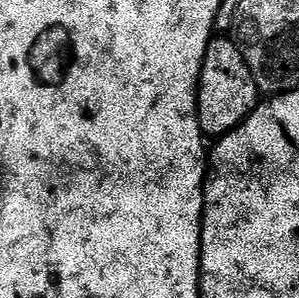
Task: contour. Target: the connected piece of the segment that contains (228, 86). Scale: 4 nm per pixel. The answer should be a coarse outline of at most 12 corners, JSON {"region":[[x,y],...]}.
{"region":[[229,37],[210,39],[197,86],[202,132],[234,131],[259,92]]}

